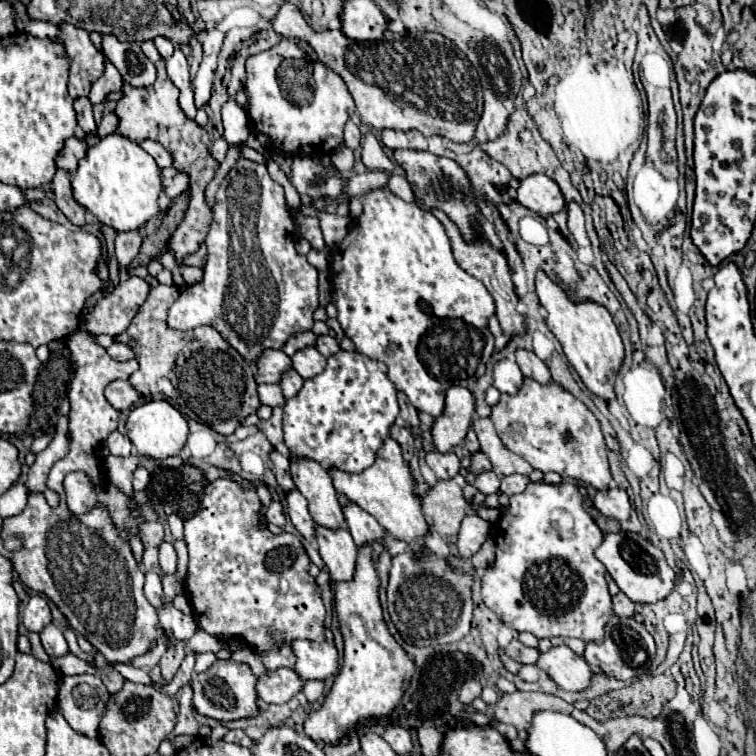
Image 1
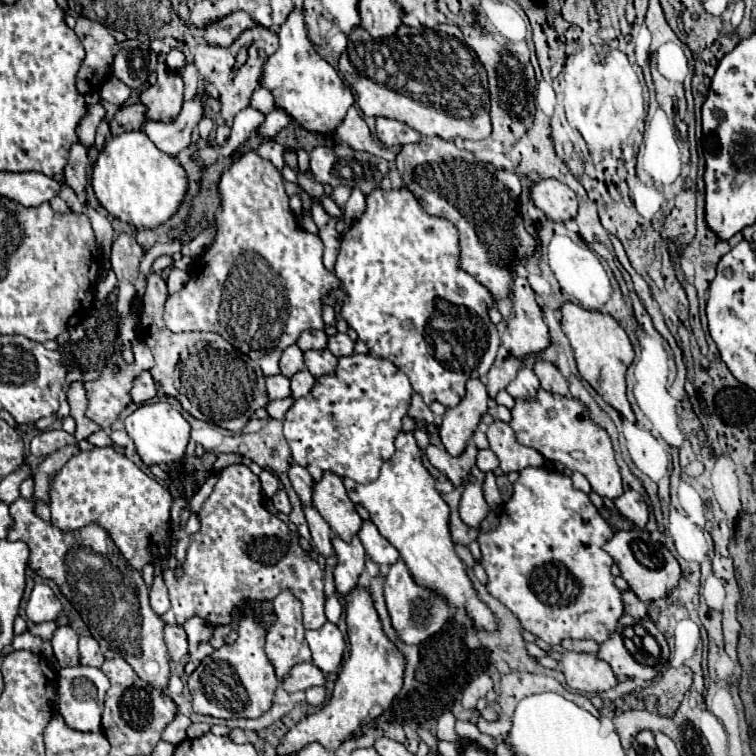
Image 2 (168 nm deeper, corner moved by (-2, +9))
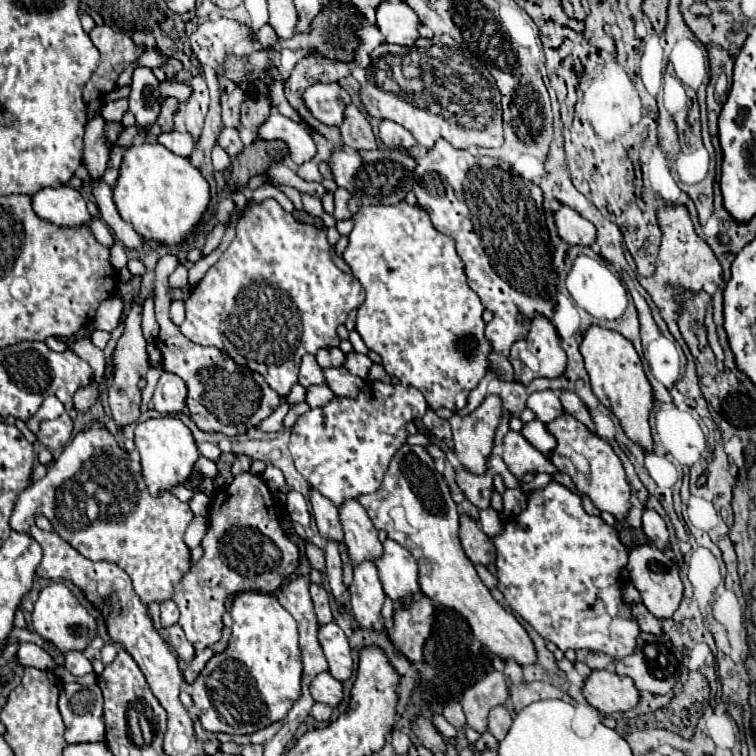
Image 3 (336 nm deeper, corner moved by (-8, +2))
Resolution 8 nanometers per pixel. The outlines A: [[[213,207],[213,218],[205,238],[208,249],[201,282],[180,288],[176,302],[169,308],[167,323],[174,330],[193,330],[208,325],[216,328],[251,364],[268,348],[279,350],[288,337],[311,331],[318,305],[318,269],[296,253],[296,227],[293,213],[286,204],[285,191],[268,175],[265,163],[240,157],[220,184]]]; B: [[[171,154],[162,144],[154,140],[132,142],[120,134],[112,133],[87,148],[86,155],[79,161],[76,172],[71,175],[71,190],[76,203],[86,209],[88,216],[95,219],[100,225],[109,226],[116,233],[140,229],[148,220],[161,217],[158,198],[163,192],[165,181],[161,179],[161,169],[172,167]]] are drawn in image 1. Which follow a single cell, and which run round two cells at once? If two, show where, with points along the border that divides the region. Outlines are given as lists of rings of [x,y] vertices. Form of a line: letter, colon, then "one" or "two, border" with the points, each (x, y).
A: one
B: two, border (139, 143), (150, 156), (160, 169)

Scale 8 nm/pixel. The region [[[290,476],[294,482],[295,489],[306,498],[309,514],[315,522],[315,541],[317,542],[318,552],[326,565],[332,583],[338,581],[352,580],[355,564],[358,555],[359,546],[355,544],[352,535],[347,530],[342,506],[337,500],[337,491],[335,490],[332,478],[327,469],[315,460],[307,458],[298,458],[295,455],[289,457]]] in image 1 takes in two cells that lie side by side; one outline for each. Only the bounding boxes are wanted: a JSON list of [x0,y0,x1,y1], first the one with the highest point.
[[289,457,346,528],[314,525,359,583]]

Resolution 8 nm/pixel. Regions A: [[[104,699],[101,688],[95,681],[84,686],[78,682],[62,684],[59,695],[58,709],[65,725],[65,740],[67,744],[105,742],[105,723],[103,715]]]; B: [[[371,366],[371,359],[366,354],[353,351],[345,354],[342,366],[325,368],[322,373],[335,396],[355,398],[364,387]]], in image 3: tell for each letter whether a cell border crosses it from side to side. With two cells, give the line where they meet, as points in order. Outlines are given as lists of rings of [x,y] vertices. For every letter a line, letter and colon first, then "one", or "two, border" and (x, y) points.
A: one
B: two, border (342, 365), (351, 373), (365, 380)

